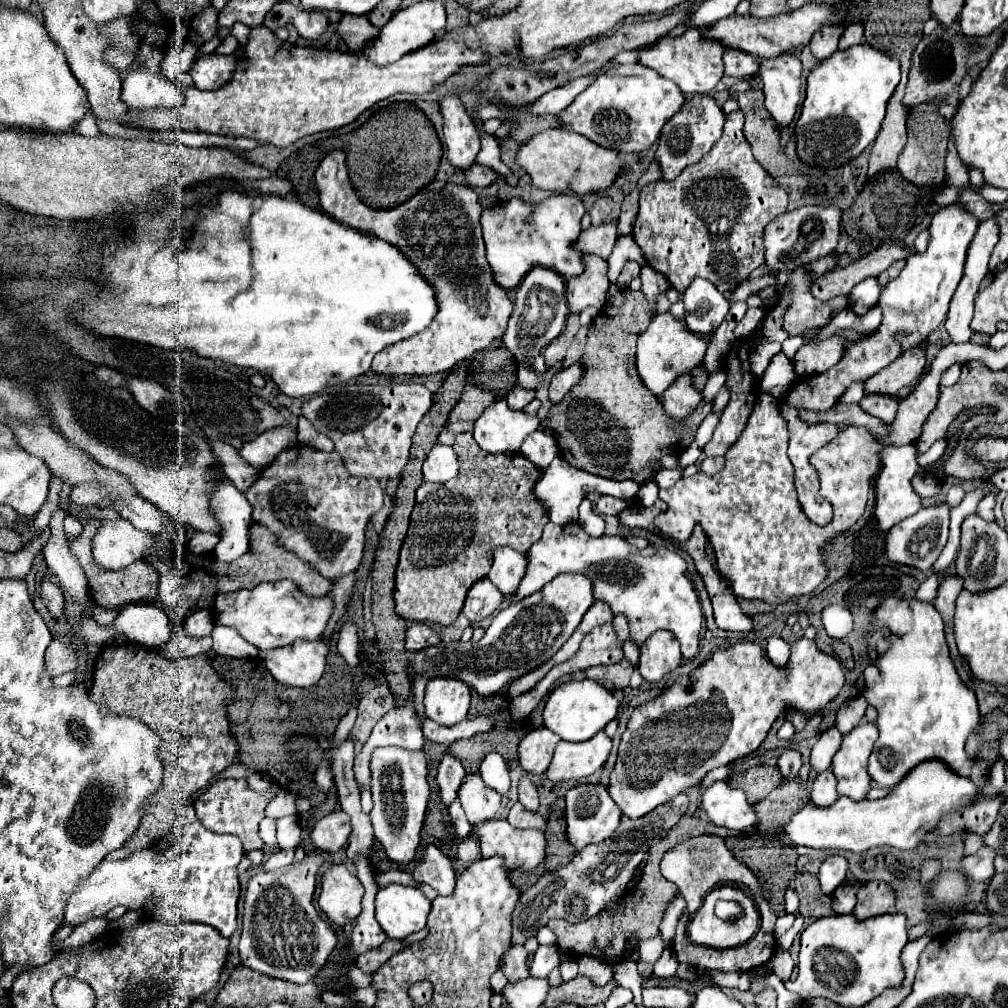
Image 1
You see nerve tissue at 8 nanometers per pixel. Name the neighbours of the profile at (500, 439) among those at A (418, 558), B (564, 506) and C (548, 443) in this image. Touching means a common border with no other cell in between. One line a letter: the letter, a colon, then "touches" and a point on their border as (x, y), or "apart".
A: touches (486, 450)
B: apart
C: touches (526, 437)

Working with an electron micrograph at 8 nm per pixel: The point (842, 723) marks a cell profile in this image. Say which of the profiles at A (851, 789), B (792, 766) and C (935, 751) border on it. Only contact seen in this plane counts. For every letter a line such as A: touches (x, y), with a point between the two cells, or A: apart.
A: touches (852, 727)
B: apart
C: touches (865, 699)

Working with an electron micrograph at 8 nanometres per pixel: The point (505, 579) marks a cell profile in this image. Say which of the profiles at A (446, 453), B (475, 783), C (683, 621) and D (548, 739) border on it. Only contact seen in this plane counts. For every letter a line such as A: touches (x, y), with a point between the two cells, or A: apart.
A: apart
B: apart
C: touches (521, 577)
D: apart

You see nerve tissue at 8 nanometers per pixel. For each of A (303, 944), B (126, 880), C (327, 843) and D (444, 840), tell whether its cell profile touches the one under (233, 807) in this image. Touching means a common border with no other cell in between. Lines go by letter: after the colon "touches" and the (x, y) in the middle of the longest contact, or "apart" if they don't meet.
A: apart
B: touches (217, 832)
C: apart
D: apart

